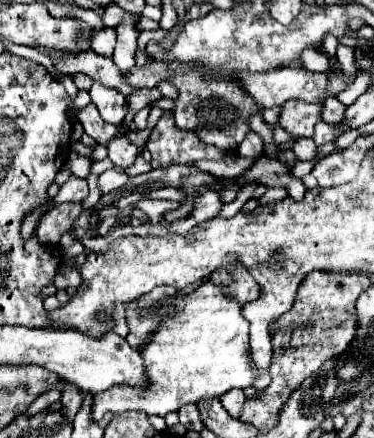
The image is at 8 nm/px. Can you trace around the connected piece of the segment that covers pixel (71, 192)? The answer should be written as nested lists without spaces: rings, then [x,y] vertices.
[[[69,177],[69,181],[65,185],[61,185],[59,193],[55,195],[55,205],[65,203],[65,201],[79,203],[85,197],[87,197],[87,181],[85,179],[77,179],[77,177]]]

